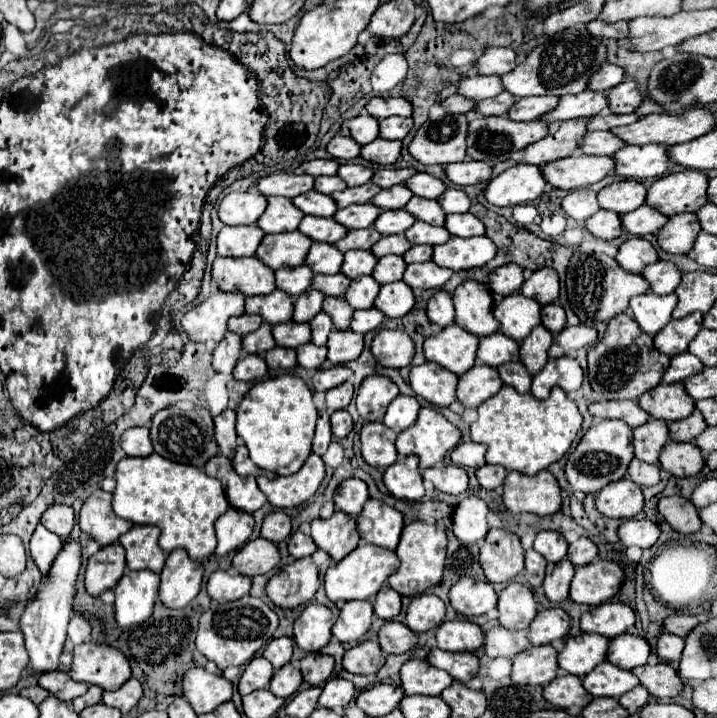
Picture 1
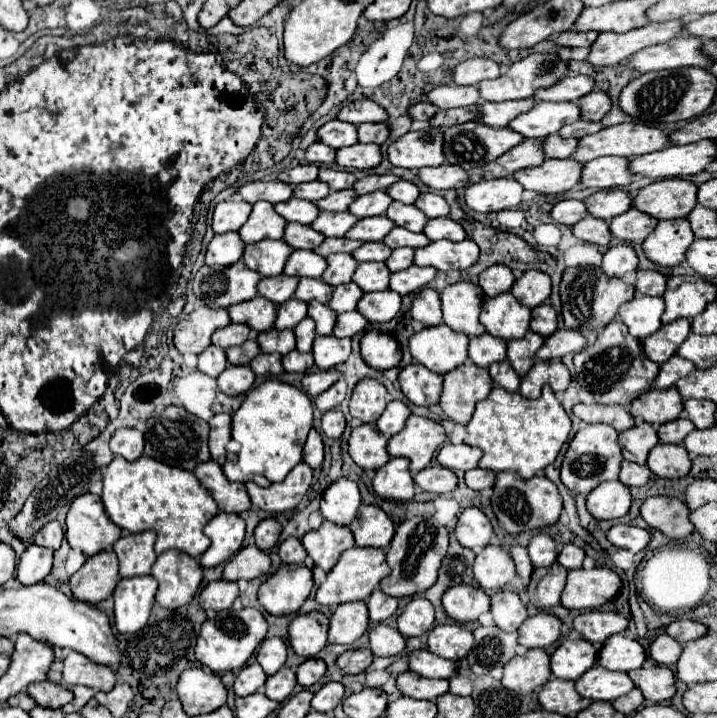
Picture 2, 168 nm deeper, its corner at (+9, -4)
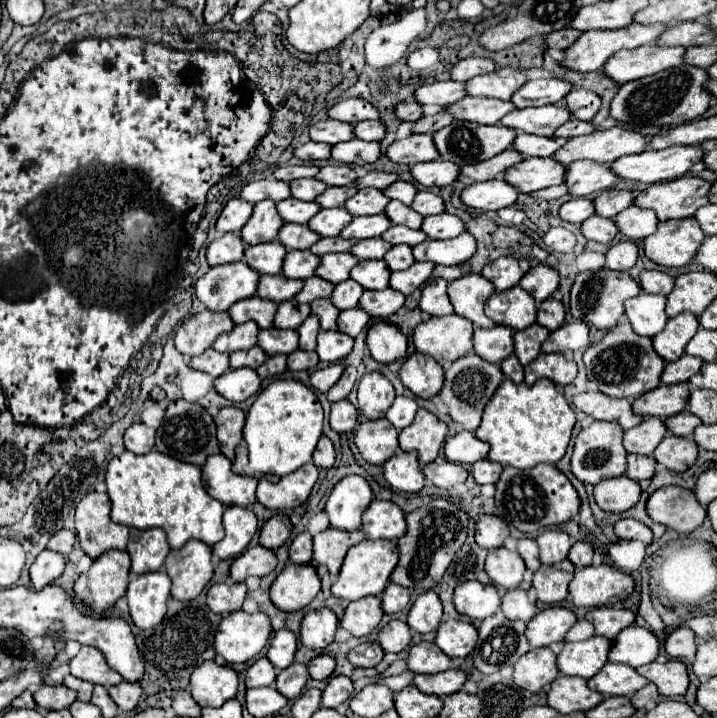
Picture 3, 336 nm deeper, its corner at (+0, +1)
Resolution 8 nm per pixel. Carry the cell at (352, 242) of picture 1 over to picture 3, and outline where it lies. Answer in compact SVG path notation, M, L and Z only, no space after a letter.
M325 237L325 239L319 239L313 247L311 247L311 253L315 255L325 255L325 253L345 253L349 251L349 247L353 247L355 239L341 239L341 237Z

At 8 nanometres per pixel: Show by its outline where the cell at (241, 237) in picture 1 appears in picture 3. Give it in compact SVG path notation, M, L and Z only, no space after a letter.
M225 233L207 247L207 263L209 267L215 265L225 265L225 263L235 263L243 259L245 245L239 235L235 233Z

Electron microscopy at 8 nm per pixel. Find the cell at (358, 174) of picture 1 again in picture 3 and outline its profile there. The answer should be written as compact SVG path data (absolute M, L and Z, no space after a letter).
M325 165L321 167L321 171L315 175L315 179L327 183L329 187L343 187L349 185L357 179L355 171L347 165Z

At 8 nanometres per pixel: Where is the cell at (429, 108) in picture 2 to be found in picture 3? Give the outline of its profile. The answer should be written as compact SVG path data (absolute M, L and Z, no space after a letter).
M403 101L395 105L395 115L401 121L417 121L423 115L423 109L417 101Z

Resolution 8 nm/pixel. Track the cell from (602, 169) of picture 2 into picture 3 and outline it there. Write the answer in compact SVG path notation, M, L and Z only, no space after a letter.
M577 161L571 163L565 171L565 185L569 187L569 195L585 197L591 193L601 193L609 189L617 177L609 171L607 165Z

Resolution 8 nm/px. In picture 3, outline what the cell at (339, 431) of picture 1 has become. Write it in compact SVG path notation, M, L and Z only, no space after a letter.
M347 399L331 403L329 423L331 423L331 429L337 431L337 433L353 431L355 423L357 423L357 409Z

